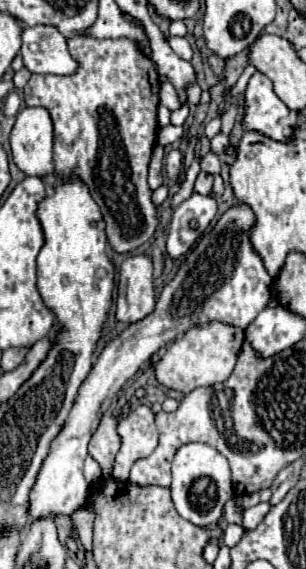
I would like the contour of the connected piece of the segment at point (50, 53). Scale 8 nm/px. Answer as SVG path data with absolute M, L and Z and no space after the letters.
M33 26L23 30L21 56L25 68L35 74L75 74L79 62L67 50L67 38L55 26Z

